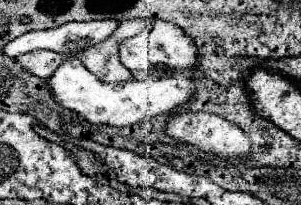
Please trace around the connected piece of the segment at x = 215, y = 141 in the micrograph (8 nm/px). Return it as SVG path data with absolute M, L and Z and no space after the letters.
M182 112L174 116L166 124L166 134L224 158L244 158L250 152L250 140L236 124L208 112Z

